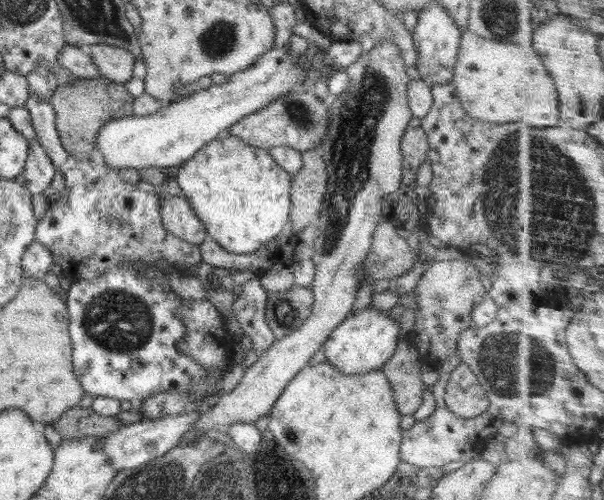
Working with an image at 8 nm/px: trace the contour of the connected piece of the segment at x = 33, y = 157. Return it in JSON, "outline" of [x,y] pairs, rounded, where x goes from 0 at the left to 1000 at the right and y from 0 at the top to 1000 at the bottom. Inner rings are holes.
{"outline":[[[48,280],[45,286],[48,286],[48,312],[38,338],[41,376],[55,390],[70,388],[84,372],[93,336],[63,282]]]}

